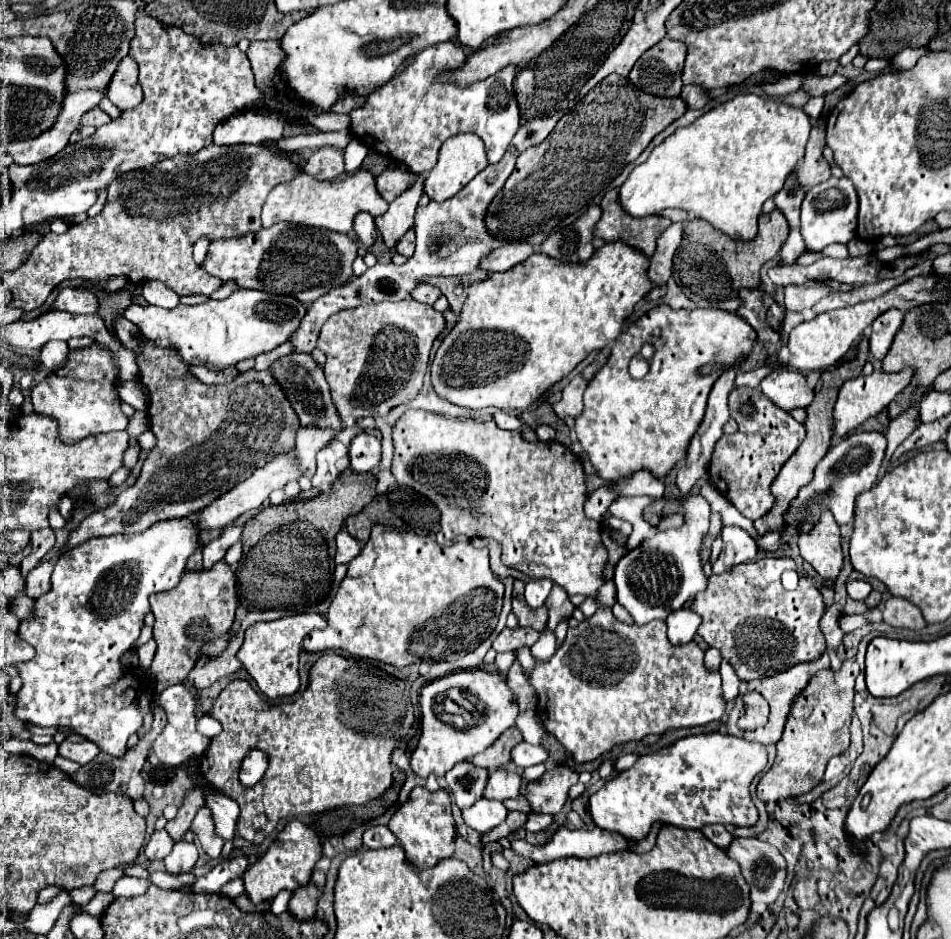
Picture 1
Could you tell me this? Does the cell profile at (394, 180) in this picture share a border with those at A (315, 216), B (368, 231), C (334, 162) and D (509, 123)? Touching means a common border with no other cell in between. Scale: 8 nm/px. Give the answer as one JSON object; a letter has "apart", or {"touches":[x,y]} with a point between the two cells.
{"A":{"touches":[380,193]},"B":"apart","C":"apart","D":{"touches":[407,169]}}

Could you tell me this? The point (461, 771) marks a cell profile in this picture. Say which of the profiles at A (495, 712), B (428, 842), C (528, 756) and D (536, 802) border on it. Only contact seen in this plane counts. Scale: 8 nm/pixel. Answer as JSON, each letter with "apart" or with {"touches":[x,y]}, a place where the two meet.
{"A":{"touches":[454,765]},"B":{"touches":[449,793]},"C":"apart","D":"apart"}

